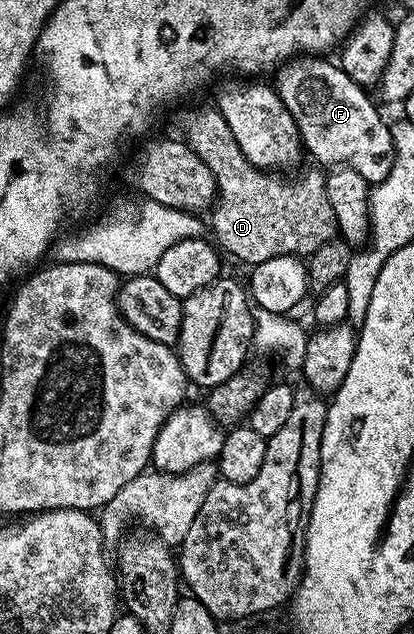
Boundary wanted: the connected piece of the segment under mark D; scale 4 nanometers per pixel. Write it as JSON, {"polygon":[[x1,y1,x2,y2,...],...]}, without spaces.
{"polygon":[[215,105,193,108,183,119,183,131,187,146,195,150,201,161,205,161,215,178,217,194,209,216,211,215,211,227,215,230,214,242,224,252,227,250,233,258,240,259,246,265,254,265,278,255,310,257,314,251,321,249,321,245,336,238,339,226,333,215,333,205,329,205,329,193,322,170,307,171,300,179,290,183,287,179,278,179,275,176,278,174,270,170,254,167,241,153,233,137,233,129,229,129,225,117]]}

